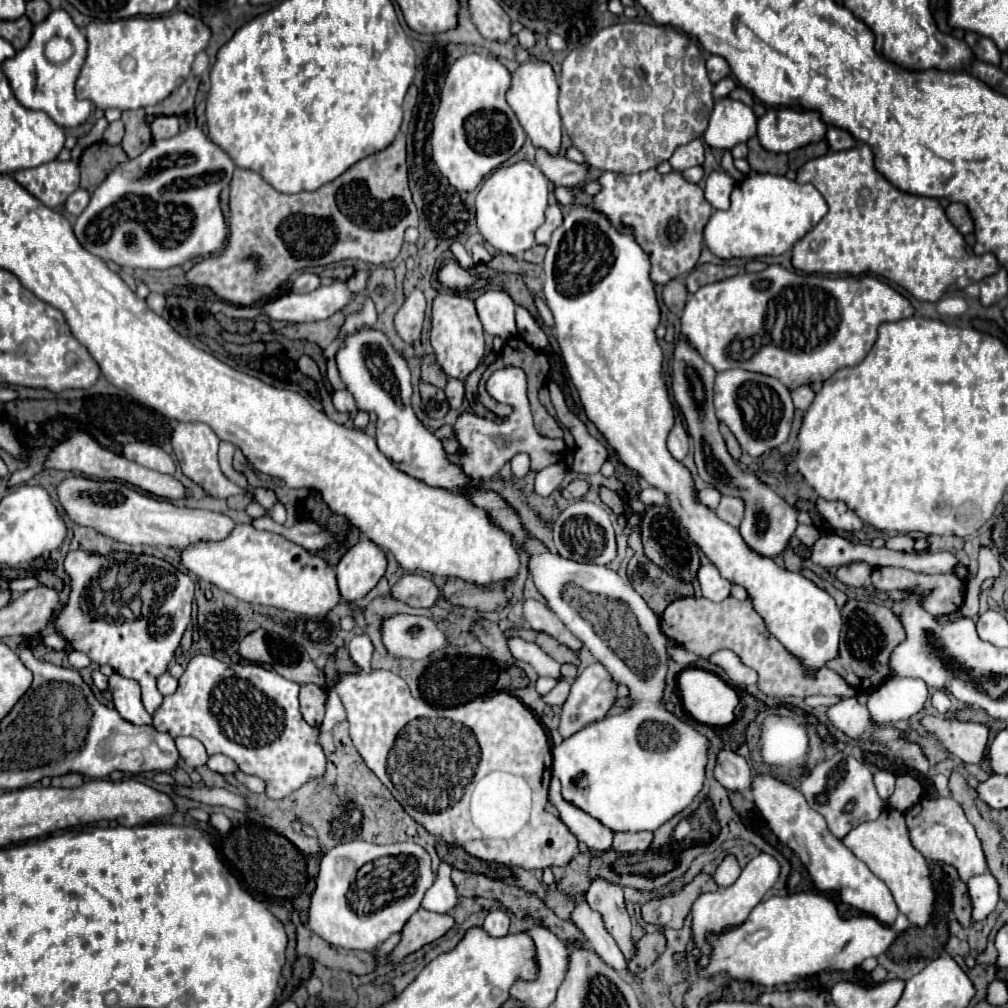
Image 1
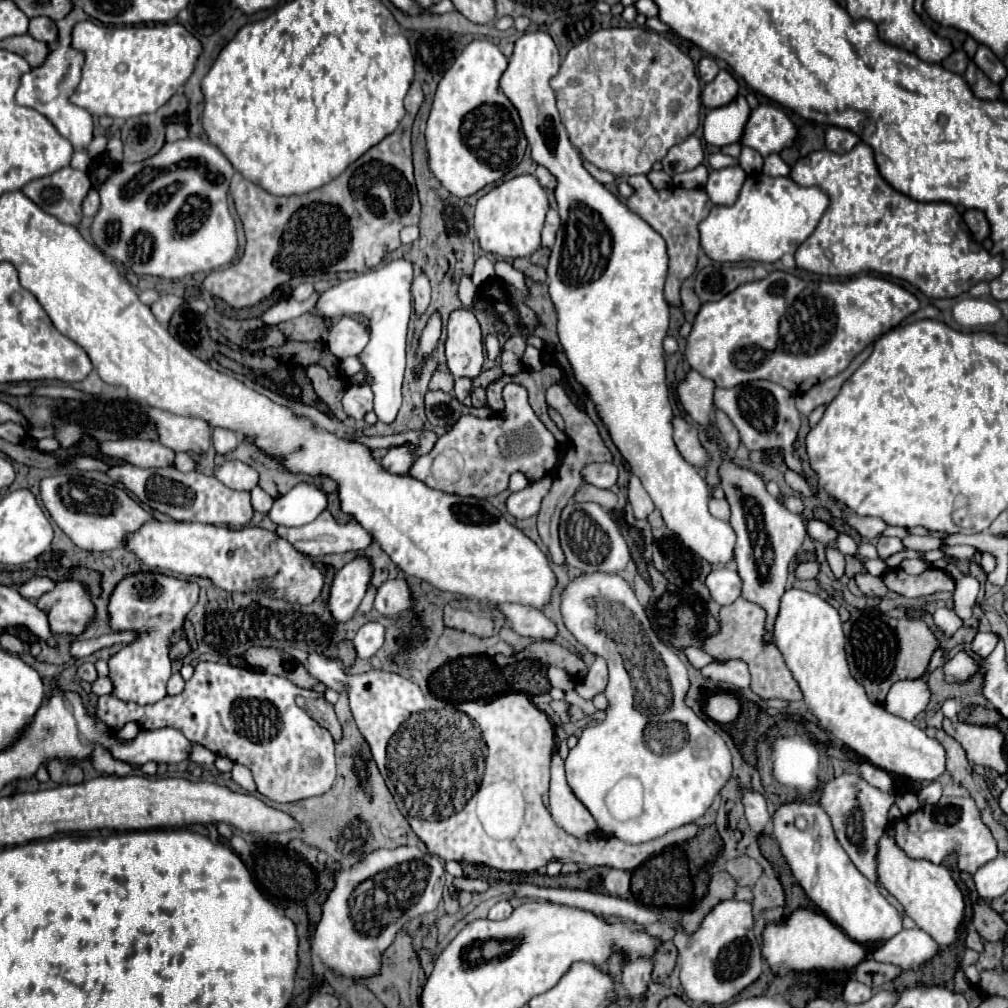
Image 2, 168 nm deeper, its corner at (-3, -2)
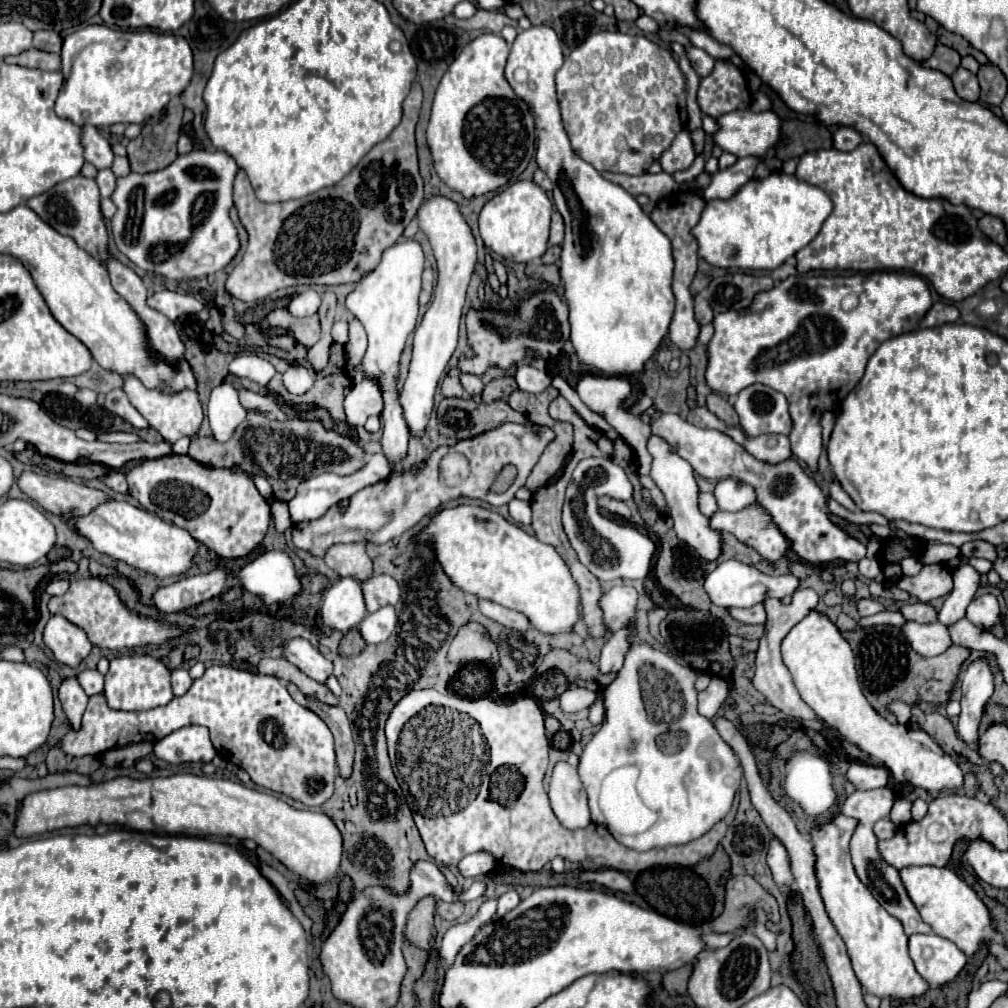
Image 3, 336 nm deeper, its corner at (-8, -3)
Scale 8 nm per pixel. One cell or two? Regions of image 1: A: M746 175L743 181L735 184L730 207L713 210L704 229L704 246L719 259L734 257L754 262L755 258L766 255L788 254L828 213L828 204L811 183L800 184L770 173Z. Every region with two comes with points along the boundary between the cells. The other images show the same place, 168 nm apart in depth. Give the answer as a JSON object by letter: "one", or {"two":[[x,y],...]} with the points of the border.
{"A":"one"}

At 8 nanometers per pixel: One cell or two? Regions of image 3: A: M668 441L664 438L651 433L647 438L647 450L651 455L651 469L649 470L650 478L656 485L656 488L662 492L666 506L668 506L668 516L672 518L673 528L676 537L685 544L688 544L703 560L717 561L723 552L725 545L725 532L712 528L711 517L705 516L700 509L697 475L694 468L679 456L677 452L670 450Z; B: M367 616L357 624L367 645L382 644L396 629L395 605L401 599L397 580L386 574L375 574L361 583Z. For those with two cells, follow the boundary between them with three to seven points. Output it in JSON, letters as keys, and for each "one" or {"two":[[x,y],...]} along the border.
{"A":"one","B":{"two":[[394,607],[390,604],[385,604],[375,611],[367,613]]}}

